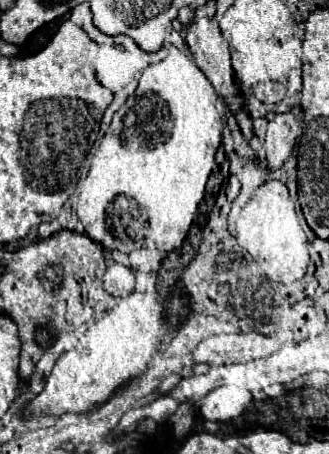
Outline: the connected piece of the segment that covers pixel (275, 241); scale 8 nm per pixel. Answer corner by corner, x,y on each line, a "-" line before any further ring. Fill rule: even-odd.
270,180
258,186
250,198
250,202
242,208
236,220
234,238
240,248
244,248
264,270
264,274
282,284
290,284
300,280
308,268
308,248
304,236
306,222
296,214
292,200
288,198
288,190
282,182

